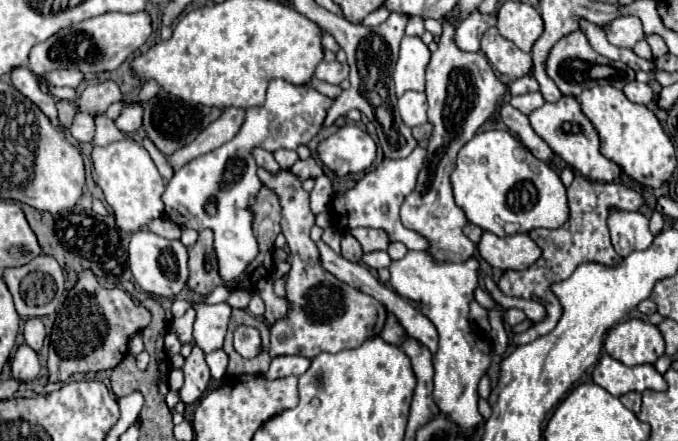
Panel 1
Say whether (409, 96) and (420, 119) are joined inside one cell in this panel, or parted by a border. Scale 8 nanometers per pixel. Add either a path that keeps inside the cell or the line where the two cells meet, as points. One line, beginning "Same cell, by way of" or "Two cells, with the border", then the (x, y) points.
Same cell, by way of (415, 103)

